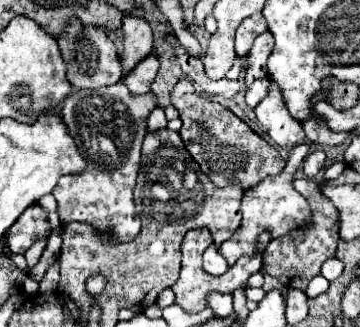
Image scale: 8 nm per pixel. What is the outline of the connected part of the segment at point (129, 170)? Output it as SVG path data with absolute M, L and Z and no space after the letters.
M122 81L94 91L74 91L64 99L64 123L88 165L84 173L60 177L52 191L64 225L70 221L90 223L100 233L106 229L114 231L120 241L130 241L138 235L140 217L134 209L132 191L140 169L140 147L146 135L146 119L154 107L158 107L154 93L132 95Z

